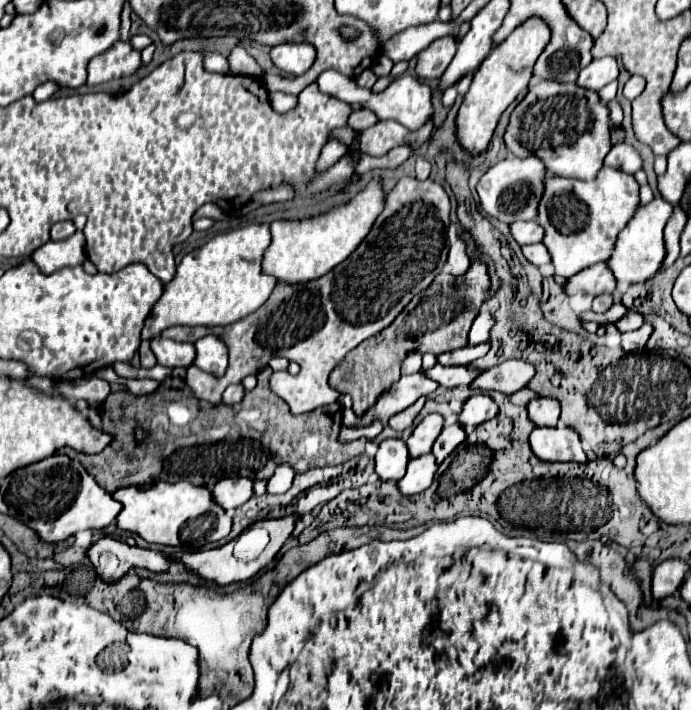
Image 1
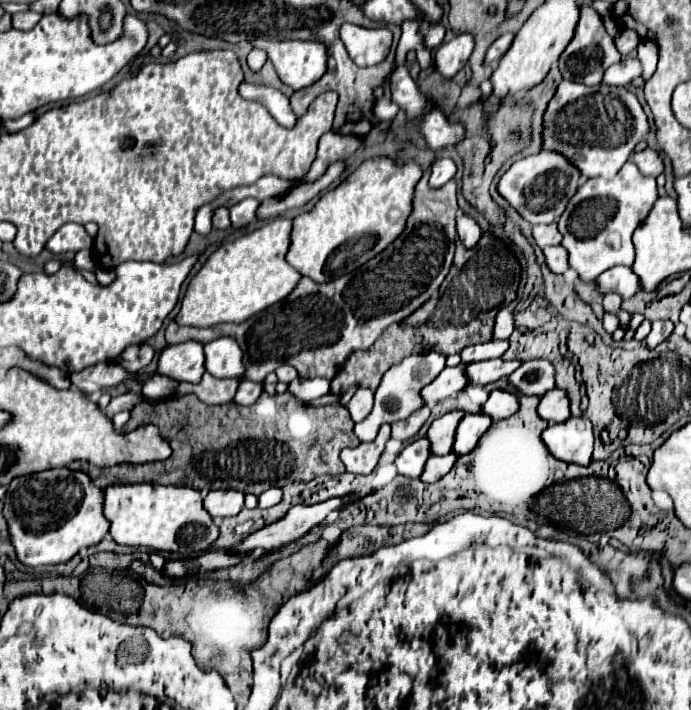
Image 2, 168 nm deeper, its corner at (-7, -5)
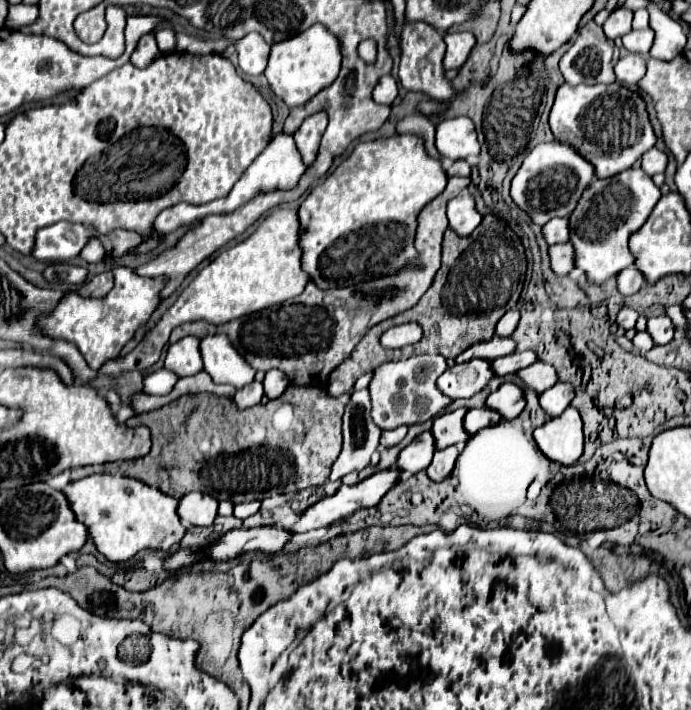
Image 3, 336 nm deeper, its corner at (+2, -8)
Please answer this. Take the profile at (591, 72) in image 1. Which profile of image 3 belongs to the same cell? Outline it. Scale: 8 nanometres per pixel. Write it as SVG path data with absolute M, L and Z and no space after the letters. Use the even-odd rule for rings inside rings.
M627 54L615 64L615 74L621 84L637 84L645 76L645 60L639 54Z

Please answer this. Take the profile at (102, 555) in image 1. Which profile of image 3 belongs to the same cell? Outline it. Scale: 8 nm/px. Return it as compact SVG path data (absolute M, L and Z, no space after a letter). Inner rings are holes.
M257 526L257 528L241 528L227 532L221 540L213 542L207 550L211 560L231 560L249 550L261 550L265 554L281 552L283 546L293 538L287 528L279 526Z

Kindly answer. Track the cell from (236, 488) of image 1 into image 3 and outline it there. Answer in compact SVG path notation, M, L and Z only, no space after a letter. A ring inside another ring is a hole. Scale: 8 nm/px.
M189 492L179 500L177 514L183 524L211 526L217 516L217 500L203 492Z

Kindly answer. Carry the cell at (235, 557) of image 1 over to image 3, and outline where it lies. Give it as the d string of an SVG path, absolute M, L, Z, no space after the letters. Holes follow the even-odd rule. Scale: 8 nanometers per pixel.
M387 468L387 470L375 472L373 476L365 478L363 482L357 482L357 484L353 484L353 486L341 484L341 488L337 490L337 494L333 494L333 496L329 496L329 498L323 498L323 500L319 500L317 504L313 504L309 510L305 510L303 516L301 516L301 520L299 520L295 526L291 526L289 530L291 530L293 534L309 532L309 530L315 530L315 528L333 524L333 522L341 520L343 516L353 514L357 508L371 508L371 506L377 506L379 500L397 484L397 480L399 480L399 470L397 470L397 468Z

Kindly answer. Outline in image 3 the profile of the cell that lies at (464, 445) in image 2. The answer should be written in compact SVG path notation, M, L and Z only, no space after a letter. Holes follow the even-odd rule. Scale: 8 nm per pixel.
M479 408L479 410L469 410L465 416L465 430L473 436L481 428L495 426L501 422L501 414L489 410L489 408Z

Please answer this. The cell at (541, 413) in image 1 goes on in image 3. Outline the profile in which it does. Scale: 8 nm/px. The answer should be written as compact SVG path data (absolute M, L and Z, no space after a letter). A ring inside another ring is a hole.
M557 382L555 386L551 386L549 390L545 390L539 396L539 404L541 408L549 414L549 416L561 416L563 410L571 404L575 392L573 392L573 384L569 382Z

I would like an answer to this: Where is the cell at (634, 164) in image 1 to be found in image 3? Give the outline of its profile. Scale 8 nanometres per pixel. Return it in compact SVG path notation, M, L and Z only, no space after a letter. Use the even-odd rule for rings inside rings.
M651 148L651 150L643 156L641 164L643 164L643 170L645 170L649 176L655 176L655 174L659 174L659 172L665 172L665 168L667 168L667 154L661 152L661 150L657 150L657 148Z

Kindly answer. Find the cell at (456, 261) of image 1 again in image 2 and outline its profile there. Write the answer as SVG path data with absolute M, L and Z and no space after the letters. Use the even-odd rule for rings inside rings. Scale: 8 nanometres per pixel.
M460 215L458 217L458 237L466 249L472 249L480 241L482 231L474 219L470 219L468 215Z

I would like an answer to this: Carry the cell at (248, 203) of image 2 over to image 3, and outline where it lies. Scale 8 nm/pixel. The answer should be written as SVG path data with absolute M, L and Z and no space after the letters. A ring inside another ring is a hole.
M117 266L113 268L113 274L115 286L107 296L81 298L75 292L69 292L51 314L41 316L41 320L37 322L37 328L43 334L77 344L85 362L93 370L99 370L107 360L119 358L121 348L133 338L135 330L145 324L151 312L159 306L159 290L163 288L161 278L141 278L131 268Z

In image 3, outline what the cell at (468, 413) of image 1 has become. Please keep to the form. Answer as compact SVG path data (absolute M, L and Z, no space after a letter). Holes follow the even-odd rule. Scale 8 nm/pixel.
M505 382L505 384L501 384L499 390L495 390L495 392L489 394L487 406L493 408L493 410L497 410L505 420L517 418L517 414L521 414L523 408L525 408L523 390L517 384Z

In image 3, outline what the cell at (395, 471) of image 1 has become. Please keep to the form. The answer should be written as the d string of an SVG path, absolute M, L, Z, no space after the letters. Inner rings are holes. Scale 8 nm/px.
M423 432L407 448L401 450L397 458L397 468L417 474L419 470L427 468L427 464L433 458L433 452L435 452L435 438L431 432Z

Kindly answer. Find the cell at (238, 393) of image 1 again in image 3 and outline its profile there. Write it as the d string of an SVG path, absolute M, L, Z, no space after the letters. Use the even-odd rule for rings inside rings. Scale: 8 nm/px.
M251 382L247 386L243 386L241 390L237 390L237 394L233 396L237 408L249 408L249 406L255 406L259 404L263 398L263 384L261 382Z

